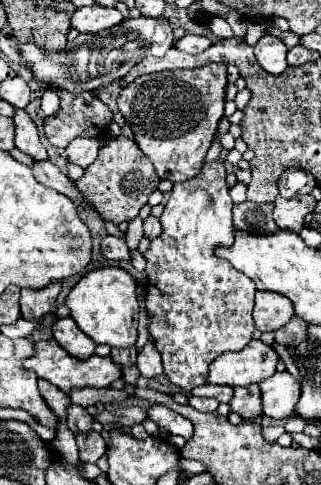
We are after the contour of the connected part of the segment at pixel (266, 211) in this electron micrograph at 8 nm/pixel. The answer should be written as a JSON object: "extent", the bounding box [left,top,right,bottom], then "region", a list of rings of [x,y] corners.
{"extent":[233,201,277,233],"region":[[[245,201],[233,207],[233,223],[237,229],[245,229],[251,233],[275,233],[277,225],[271,213],[273,213],[273,203],[257,205],[253,201]]]}

